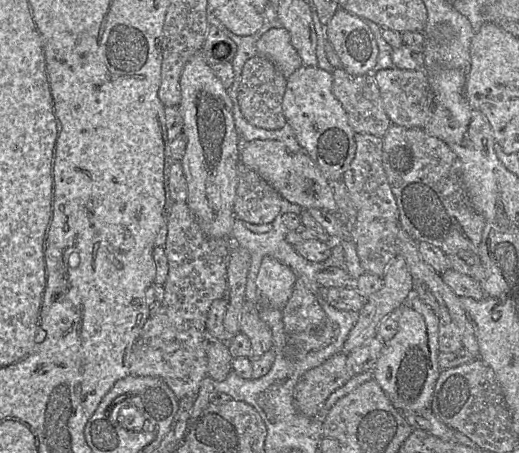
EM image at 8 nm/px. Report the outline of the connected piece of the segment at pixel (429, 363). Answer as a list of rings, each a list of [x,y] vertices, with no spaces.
[[[413,290],[396,310],[396,317],[398,331],[393,338],[384,342],[372,370],[373,379],[396,409],[402,413],[416,412],[430,406],[434,386],[442,372],[438,364],[439,318]]]

